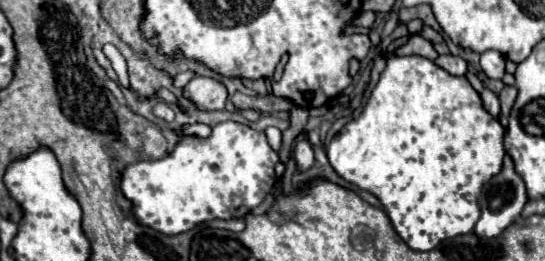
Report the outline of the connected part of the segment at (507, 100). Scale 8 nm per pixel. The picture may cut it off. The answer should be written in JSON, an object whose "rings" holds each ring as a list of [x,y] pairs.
{"rings":[[[504,87],[502,91],[500,91],[500,105],[502,105],[502,115],[504,117],[508,117],[508,113],[510,113],[510,109],[512,109],[512,105],[514,105],[514,101],[516,101],[516,87]]]}

